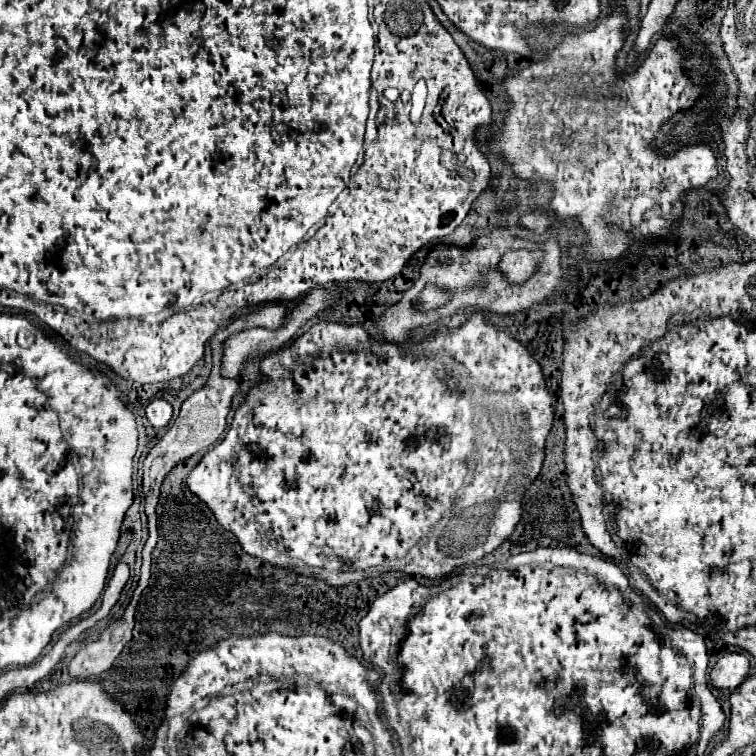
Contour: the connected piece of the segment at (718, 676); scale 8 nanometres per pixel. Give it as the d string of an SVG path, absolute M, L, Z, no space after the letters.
M728 652L718 658L710 672L710 680L718 690L734 690L748 676L748 658L744 654Z

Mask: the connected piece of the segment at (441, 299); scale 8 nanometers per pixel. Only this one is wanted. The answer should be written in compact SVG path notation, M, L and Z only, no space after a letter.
M428 284L428 286L424 288L424 292L420 294L420 308L422 308L422 310L434 310L434 308L446 304L448 298L450 298L448 292L444 292L444 290Z

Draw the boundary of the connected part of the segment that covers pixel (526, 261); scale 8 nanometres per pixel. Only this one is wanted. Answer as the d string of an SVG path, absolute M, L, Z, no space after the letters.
M528 250L506 252L500 264L500 270L506 274L510 282L522 284L536 272L536 266L542 256L544 256L542 252L528 252Z

